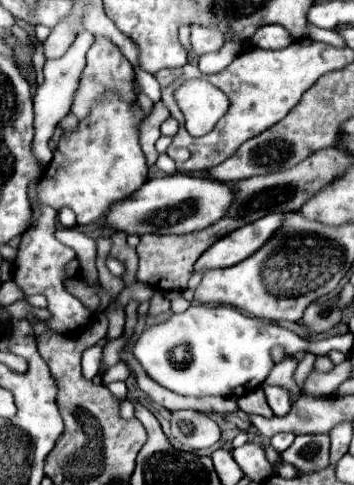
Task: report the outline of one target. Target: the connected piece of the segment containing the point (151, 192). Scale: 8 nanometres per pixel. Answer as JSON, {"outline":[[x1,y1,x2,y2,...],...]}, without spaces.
{"outline":[[172,174,164,178,152,178,134,192,130,198,114,204,104,222,108,228,126,232,126,234,188,234,210,224,216,224,224,216,234,200,234,186,230,182,210,180,202,176]]}

